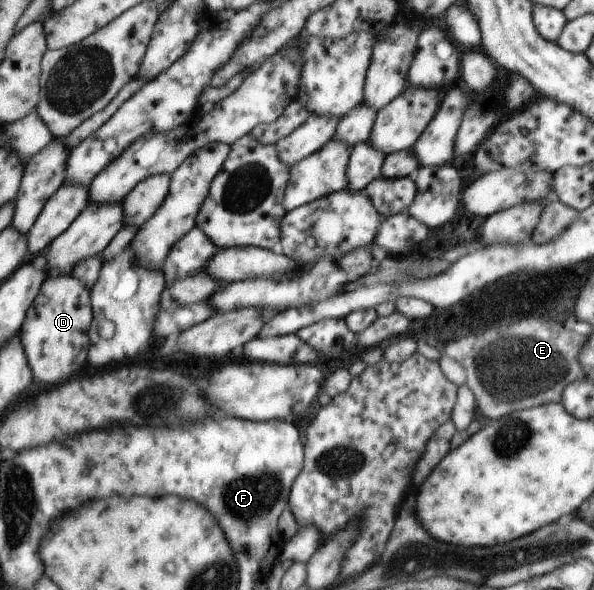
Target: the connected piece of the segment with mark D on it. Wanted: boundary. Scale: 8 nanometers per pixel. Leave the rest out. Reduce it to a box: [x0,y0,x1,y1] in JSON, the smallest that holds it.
[22,275,93,385]

